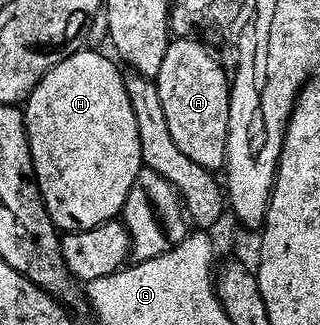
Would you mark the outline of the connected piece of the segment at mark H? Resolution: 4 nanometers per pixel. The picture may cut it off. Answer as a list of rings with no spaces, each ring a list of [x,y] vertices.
[[[83,47],[76,55],[53,65],[24,103],[30,164],[34,167],[38,194],[55,229],[74,231],[79,227],[97,227],[104,219],[117,218],[118,208],[125,206],[126,191],[134,181],[135,172],[143,168],[140,135],[134,130],[134,112],[126,104],[126,88],[117,67],[110,65],[108,58],[94,57],[89,47]]]

